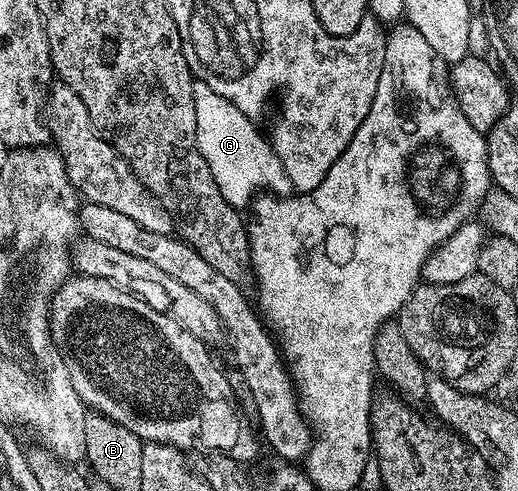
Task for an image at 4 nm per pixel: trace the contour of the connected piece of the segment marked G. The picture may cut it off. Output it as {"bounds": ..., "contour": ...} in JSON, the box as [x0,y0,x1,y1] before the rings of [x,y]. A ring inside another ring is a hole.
{"bounds":[193,82,294,210],"contour":[[[200,82],[193,85],[193,101],[197,149],[215,178],[219,194],[227,198],[230,206],[238,210],[248,209],[255,197],[266,190],[280,197],[294,191],[287,178],[287,170],[283,170],[283,162],[279,162],[273,153],[272,143],[266,137],[264,140],[260,130],[253,125],[256,124],[254,117],[243,114],[243,110],[227,102],[223,94],[215,94],[211,86]]]}

